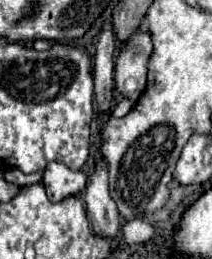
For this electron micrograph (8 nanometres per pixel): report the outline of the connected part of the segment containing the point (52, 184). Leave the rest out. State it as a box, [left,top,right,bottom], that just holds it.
[43,163,87,201]

